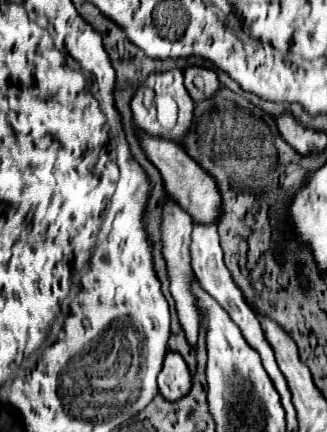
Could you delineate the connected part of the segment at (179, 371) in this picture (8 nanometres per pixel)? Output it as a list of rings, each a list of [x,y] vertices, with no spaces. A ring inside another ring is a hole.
[[[169,353],[163,361],[163,369],[157,377],[159,393],[167,401],[177,401],[191,389],[191,373],[179,353]]]

